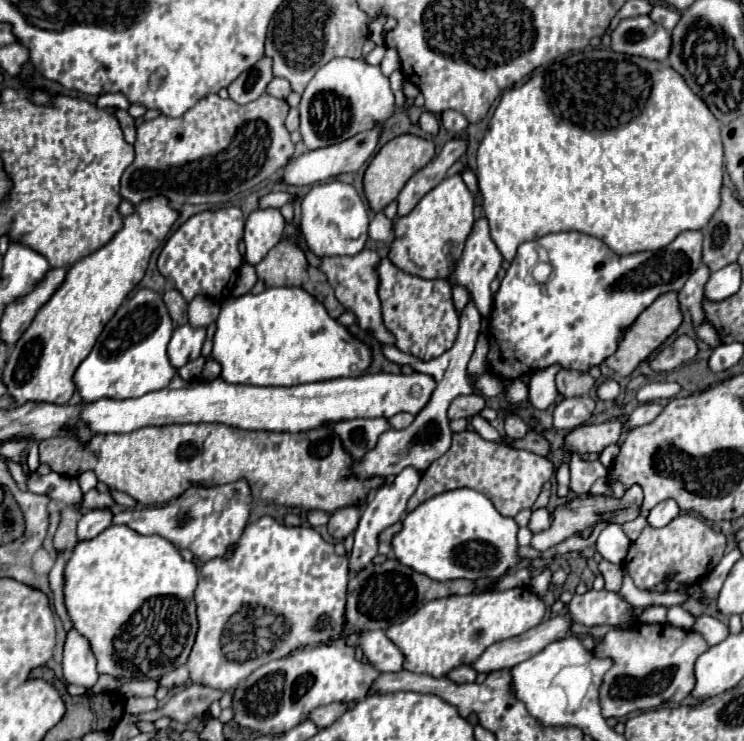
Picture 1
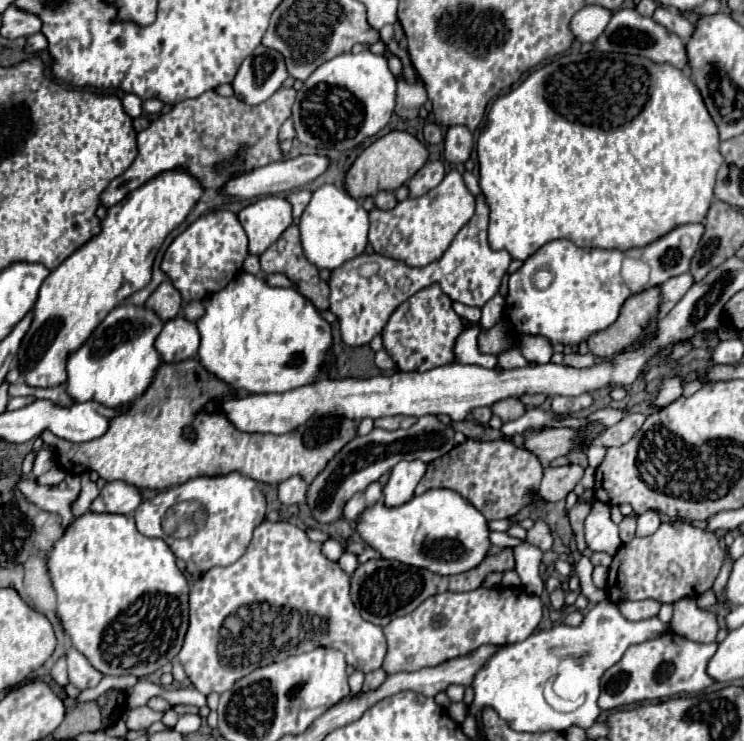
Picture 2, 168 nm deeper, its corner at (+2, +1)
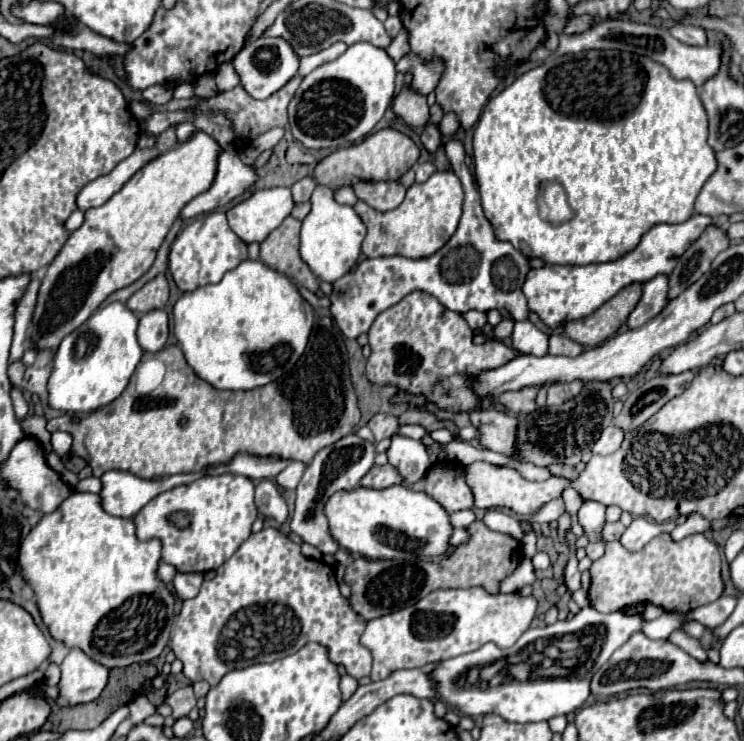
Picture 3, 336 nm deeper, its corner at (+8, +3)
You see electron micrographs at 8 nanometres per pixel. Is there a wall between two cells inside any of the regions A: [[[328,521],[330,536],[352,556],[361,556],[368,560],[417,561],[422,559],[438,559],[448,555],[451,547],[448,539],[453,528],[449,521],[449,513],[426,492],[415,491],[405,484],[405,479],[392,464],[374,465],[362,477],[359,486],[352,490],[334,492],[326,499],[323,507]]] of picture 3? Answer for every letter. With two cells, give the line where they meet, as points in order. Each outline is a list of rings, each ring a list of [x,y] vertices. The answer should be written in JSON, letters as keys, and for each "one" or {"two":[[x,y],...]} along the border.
{"A":{"two":[[404,483],[388,485],[381,489],[364,485],[359,486]]}}

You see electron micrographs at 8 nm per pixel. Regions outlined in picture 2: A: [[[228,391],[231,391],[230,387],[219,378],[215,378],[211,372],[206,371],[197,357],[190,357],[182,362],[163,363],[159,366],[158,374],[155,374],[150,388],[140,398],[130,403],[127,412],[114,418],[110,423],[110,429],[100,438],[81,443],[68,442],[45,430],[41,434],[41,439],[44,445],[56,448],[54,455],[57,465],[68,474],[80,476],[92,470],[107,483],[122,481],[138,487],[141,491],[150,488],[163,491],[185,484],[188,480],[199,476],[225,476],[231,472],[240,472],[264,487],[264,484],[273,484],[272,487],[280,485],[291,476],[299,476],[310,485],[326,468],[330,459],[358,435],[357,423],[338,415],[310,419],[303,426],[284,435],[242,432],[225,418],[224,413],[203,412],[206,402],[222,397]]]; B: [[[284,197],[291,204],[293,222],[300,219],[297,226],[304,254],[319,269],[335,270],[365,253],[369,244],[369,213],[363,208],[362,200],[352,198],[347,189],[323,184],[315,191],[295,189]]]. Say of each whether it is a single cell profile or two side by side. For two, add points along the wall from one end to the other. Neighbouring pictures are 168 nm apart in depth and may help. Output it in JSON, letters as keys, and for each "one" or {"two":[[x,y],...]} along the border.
{"A":"one","B":{"two":[[312,191],[309,202],[301,213],[300,218]]}}

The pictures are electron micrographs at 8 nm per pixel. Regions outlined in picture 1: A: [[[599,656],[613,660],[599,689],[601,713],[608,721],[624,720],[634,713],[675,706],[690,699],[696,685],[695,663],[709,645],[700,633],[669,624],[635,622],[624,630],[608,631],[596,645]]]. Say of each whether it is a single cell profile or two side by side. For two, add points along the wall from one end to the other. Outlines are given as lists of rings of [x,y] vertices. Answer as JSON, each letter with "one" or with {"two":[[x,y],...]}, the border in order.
{"A":"one"}

